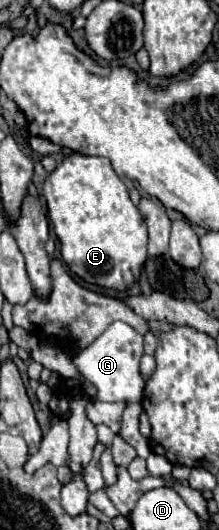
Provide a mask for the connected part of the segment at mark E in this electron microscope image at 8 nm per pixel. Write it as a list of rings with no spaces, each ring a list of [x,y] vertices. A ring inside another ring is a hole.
[[[78,152],[66,156],[56,166],[56,170],[46,178],[42,186],[42,194],[46,198],[48,216],[54,224],[54,232],[62,242],[62,250],[60,250],[62,260],[68,264],[68,268],[74,274],[78,274],[86,282],[104,288],[116,288],[116,290],[126,288],[126,278],[124,278],[126,272],[130,272],[134,278],[140,276],[142,266],[146,262],[146,244],[148,244],[144,218],[140,216],[138,208],[132,204],[126,184],[116,176],[108,158],[84,156]]]

